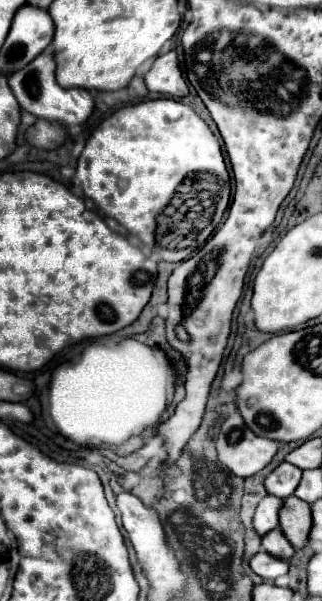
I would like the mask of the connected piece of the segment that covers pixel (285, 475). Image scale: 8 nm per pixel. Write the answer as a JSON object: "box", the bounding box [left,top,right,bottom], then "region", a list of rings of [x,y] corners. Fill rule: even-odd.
{"box":[265,463,303,499],"region":[[[281,463],[267,479],[265,479],[265,487],[267,487],[267,493],[269,495],[275,495],[275,497],[281,497],[281,499],[287,499],[293,495],[293,491],[297,489],[299,481],[301,481],[301,475],[303,471],[291,463]]]}

